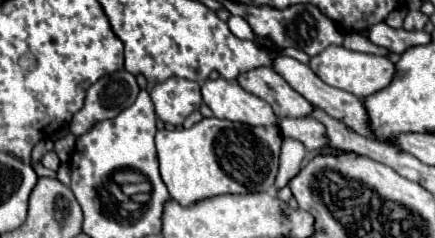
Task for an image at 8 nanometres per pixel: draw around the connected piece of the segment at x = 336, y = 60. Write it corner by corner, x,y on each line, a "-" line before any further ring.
330,45
330,47
322,49
318,55
310,57
310,67
324,83
338,87
338,89
344,89
344,91
348,91
360,99
384,89
394,77
394,63
390,63
386,57
350,51
342,45

